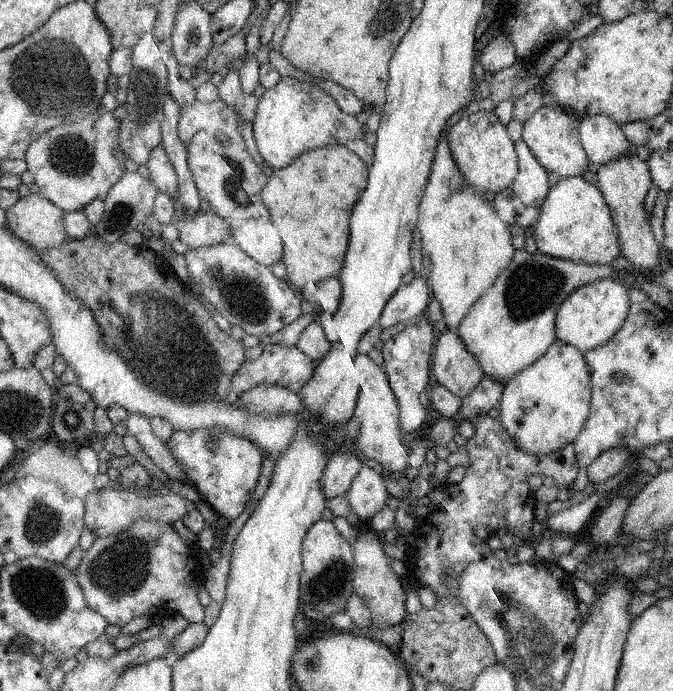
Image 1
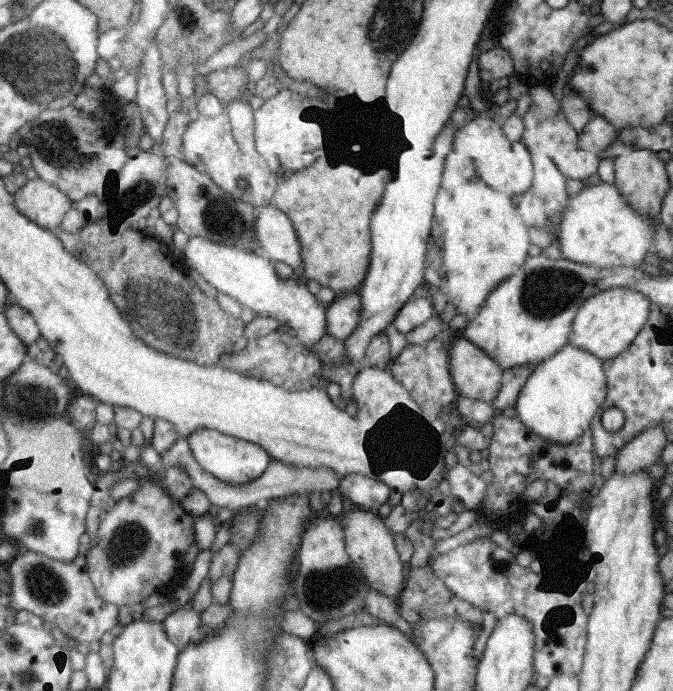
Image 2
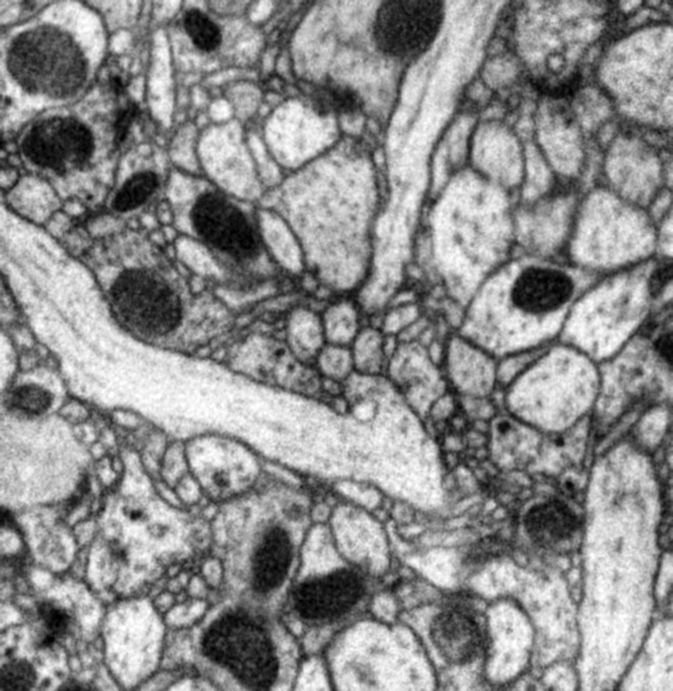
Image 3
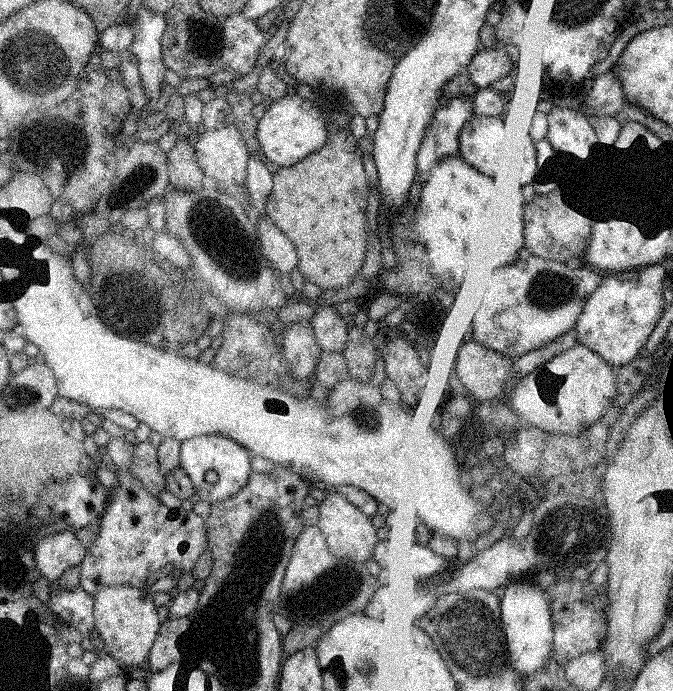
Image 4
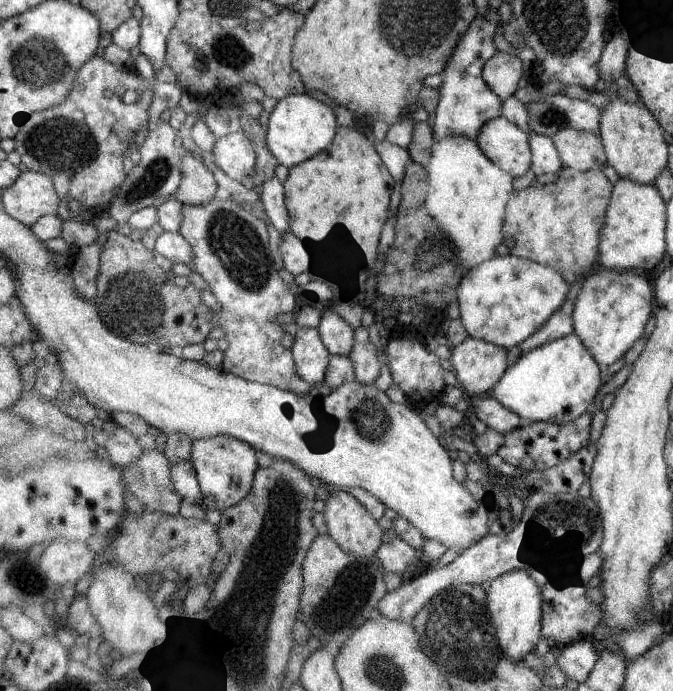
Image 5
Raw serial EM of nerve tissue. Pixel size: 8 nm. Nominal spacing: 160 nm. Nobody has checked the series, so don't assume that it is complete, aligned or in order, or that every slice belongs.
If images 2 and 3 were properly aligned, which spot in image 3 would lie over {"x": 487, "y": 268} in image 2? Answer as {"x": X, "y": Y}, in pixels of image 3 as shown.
{"x": 478, "y": 268}

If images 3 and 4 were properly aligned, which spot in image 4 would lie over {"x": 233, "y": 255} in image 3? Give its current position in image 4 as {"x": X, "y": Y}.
{"x": 222, "y": 253}

